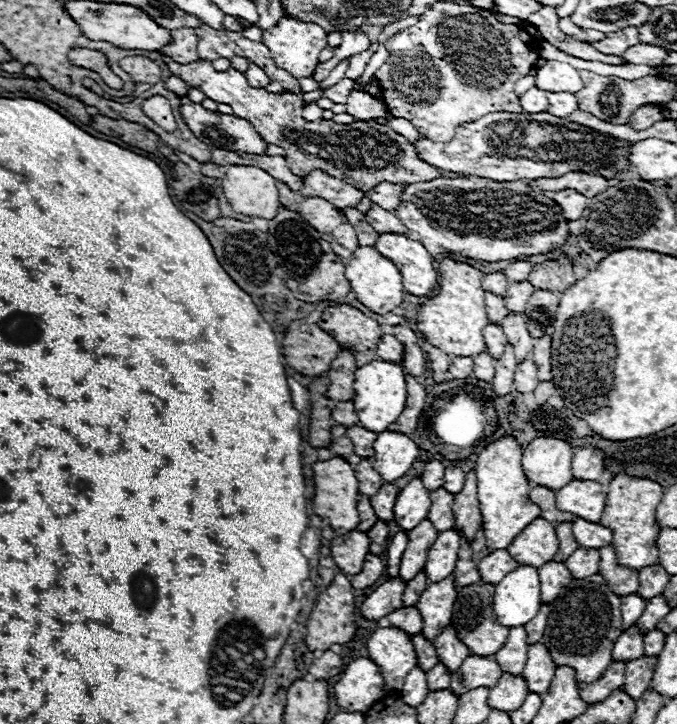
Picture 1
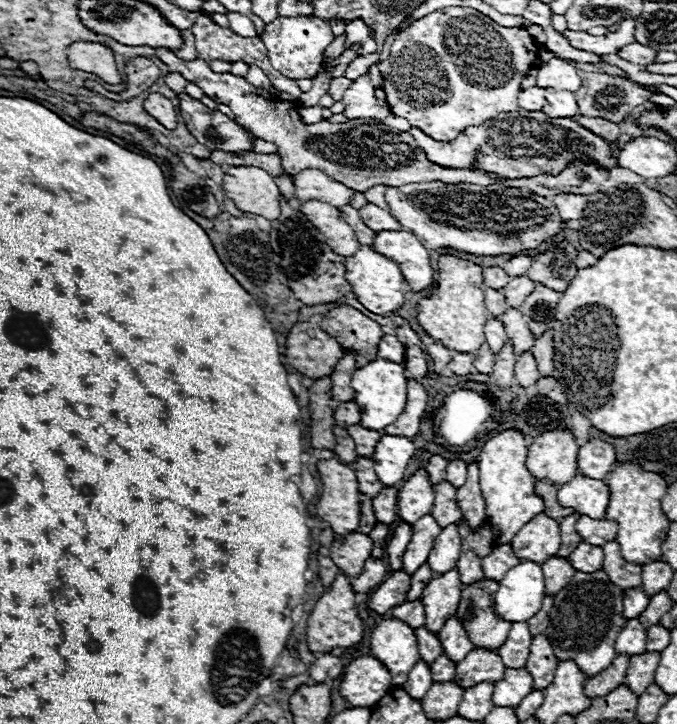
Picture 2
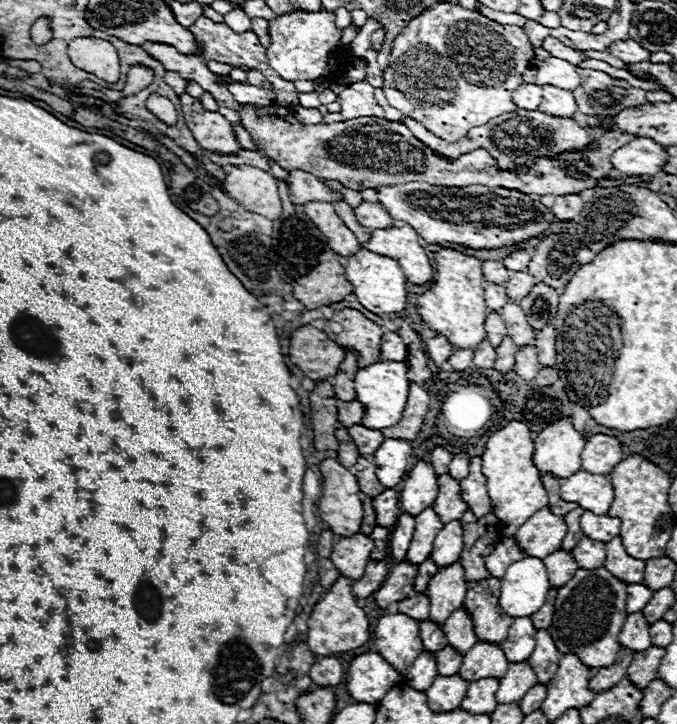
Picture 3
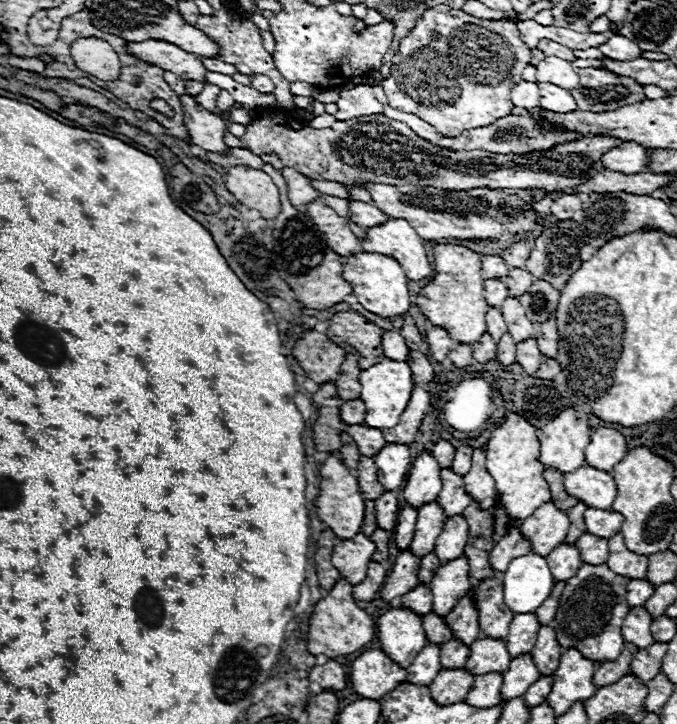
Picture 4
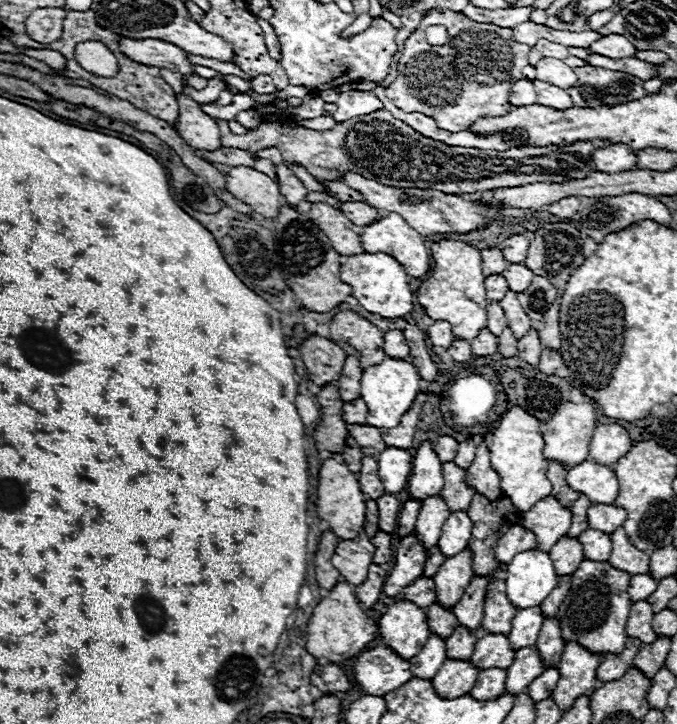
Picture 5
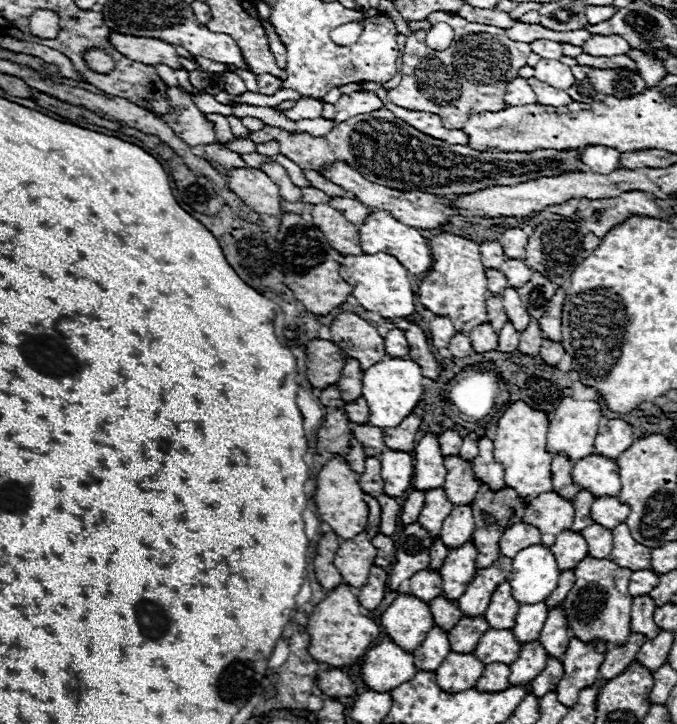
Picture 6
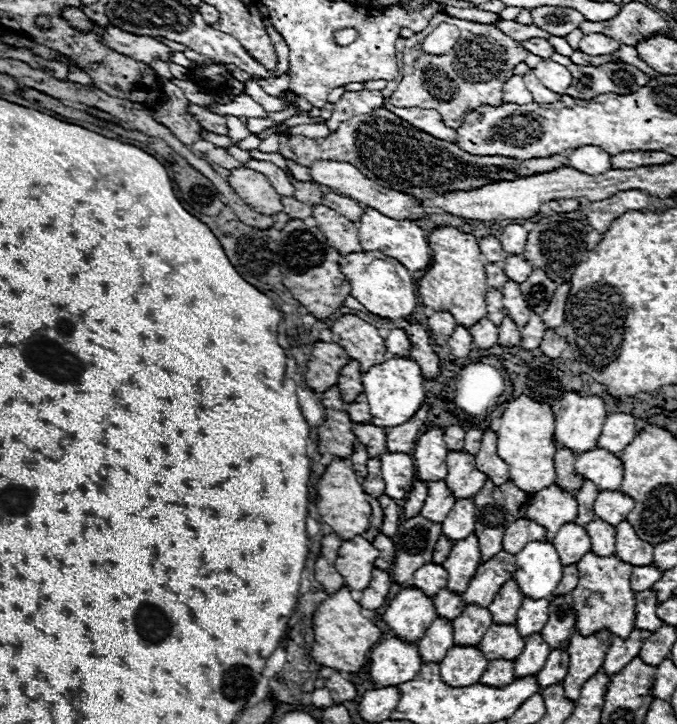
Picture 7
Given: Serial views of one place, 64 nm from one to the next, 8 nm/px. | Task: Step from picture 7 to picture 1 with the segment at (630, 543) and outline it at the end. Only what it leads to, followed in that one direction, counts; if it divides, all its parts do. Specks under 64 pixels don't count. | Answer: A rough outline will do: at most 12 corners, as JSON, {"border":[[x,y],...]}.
{"border":[[612,544],[600,548],[600,574],[620,596],[638,590],[638,570],[622,568]]}

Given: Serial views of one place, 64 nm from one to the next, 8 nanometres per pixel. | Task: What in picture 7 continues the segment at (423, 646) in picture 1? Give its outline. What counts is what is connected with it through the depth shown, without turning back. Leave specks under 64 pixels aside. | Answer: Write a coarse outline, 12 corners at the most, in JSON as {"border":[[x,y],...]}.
{"border":[[444,586],[434,596],[438,616],[454,620],[464,600]]}

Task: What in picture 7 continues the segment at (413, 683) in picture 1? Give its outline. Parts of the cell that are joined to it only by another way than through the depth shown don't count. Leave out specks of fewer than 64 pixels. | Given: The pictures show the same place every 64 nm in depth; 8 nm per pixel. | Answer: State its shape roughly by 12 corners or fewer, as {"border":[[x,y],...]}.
{"border":[[438,616],[418,642],[424,662],[454,646],[454,626]]}

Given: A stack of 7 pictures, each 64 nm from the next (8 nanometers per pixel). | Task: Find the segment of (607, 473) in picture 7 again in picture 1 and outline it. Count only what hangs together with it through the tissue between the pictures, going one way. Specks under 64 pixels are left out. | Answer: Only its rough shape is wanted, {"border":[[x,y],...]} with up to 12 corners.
{"border":[[572,480],[556,506],[598,522],[606,504],[600,482]]}

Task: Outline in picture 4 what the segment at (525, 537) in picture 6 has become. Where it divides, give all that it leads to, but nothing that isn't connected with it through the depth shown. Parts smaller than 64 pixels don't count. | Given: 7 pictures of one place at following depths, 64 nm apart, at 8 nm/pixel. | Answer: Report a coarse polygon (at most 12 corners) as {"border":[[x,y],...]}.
{"border":[[518,528],[494,546],[490,564],[504,572],[510,560],[530,552]]}

